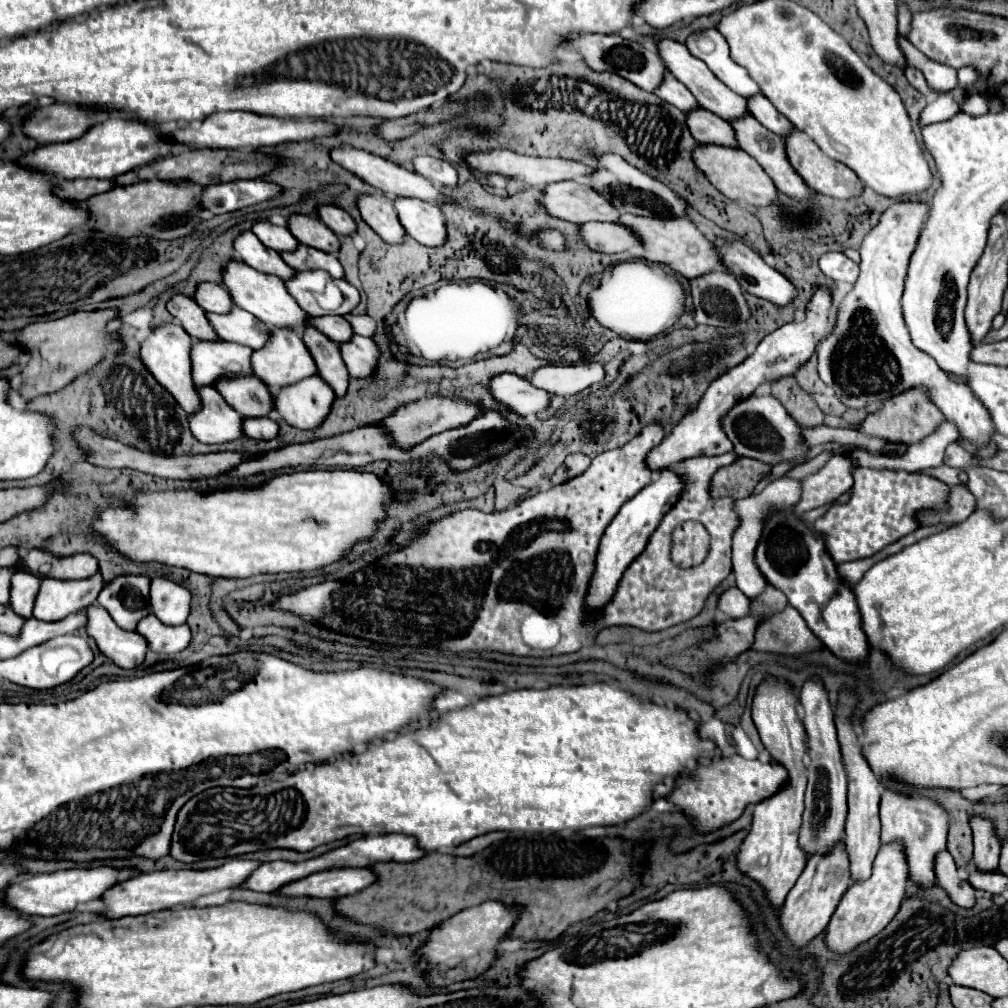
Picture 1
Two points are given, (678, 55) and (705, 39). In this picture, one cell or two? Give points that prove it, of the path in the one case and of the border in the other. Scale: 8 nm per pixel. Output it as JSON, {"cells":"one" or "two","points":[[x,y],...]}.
{"cells":"two","points":[[684,43],[692,53],[692,56],[704,62],[708,66],[709,71],[712,71],[712,74],[715,74],[716,78],[728,86],[729,89]]}

